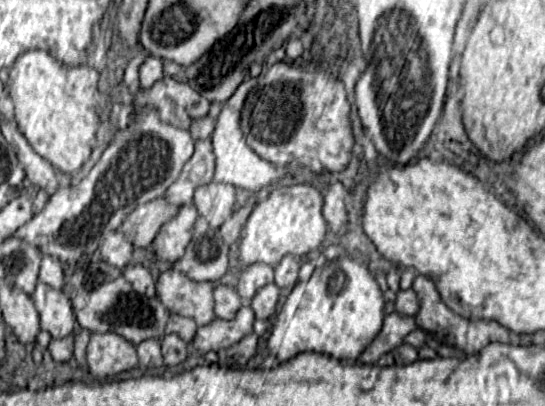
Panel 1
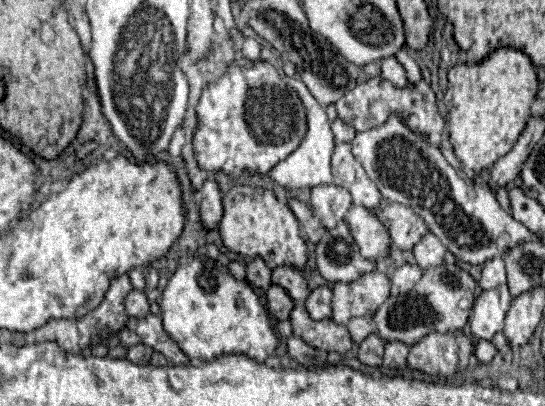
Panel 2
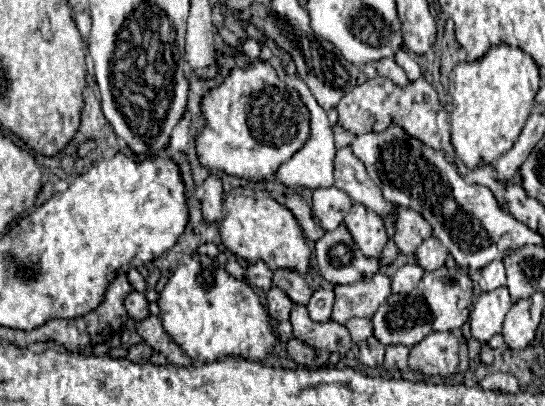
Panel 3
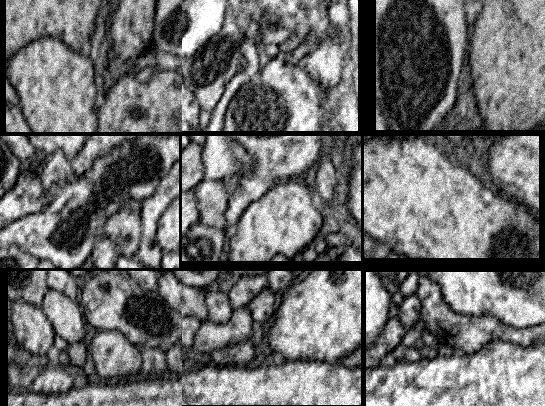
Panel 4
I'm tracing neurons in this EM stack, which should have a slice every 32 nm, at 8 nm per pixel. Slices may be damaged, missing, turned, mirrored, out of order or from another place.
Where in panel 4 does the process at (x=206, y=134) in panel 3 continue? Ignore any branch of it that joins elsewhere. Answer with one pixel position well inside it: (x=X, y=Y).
(x=273, y=121)

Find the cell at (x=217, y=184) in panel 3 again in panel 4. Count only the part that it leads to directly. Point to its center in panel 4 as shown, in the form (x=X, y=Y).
(x=325, y=175)

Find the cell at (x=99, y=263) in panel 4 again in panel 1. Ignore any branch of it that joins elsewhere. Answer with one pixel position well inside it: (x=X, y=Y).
(x=116, y=248)

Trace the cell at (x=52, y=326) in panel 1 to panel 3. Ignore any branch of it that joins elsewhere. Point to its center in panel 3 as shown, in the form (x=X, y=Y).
(x=487, y=318)

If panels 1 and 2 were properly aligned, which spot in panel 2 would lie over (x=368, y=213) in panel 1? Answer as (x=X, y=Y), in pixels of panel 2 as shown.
(x=176, y=213)

